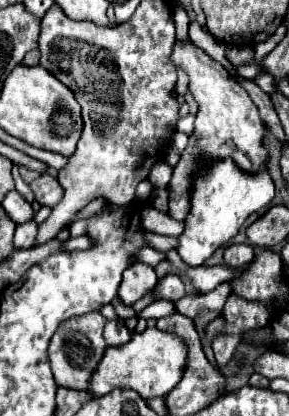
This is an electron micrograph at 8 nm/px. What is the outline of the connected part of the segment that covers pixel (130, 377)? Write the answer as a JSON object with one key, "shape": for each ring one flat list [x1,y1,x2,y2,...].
{"shape":[[147,327,143,333,133,333,131,341,121,347,107,347,103,359,89,381,89,393,107,395,117,387,137,389,145,399,165,397,181,379,183,365,187,359,187,345,181,337,159,331,157,327]]}

